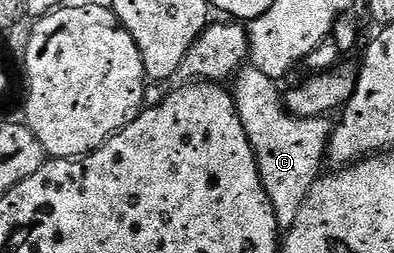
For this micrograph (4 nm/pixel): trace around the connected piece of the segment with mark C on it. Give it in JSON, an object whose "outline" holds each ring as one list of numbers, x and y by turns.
{"outline":[[253,65,247,66,237,76,234,85,232,94,237,113,248,134,254,156,257,157,261,183,269,197,279,228,288,229,299,216,307,193,314,187,316,179,321,178,324,169,322,163,325,164,326,161,333,124,325,116,298,119,291,115,275,80,264,77,264,73,260,73]]}

